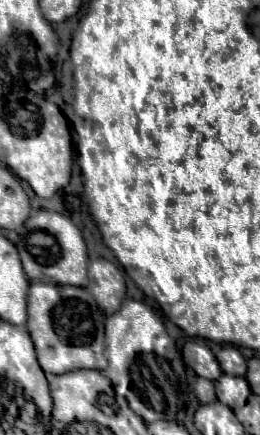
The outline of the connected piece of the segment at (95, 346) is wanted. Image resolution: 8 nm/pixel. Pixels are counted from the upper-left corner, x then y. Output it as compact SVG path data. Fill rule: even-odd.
M33 281L29 287L27 315L27 331L35 343L37 359L45 373L61 375L75 369L99 369L105 315L87 289Z

